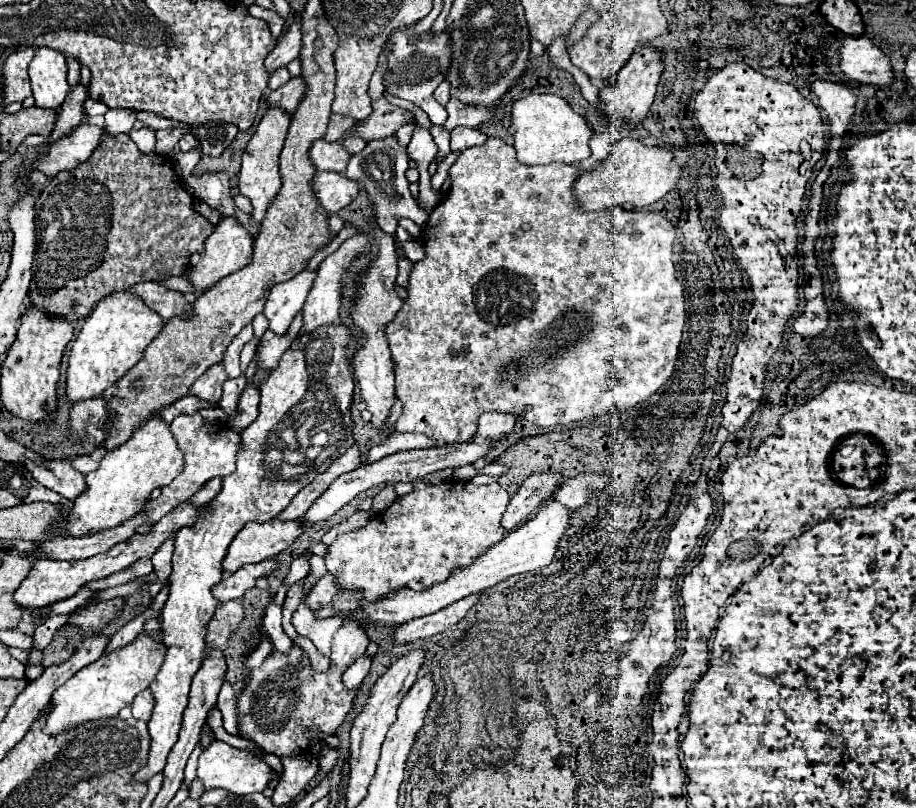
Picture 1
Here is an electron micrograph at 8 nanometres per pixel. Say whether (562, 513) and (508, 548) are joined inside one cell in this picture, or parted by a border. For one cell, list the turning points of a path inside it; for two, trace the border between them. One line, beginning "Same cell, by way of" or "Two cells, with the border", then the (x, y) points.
Same cell, by way of (525, 550)

